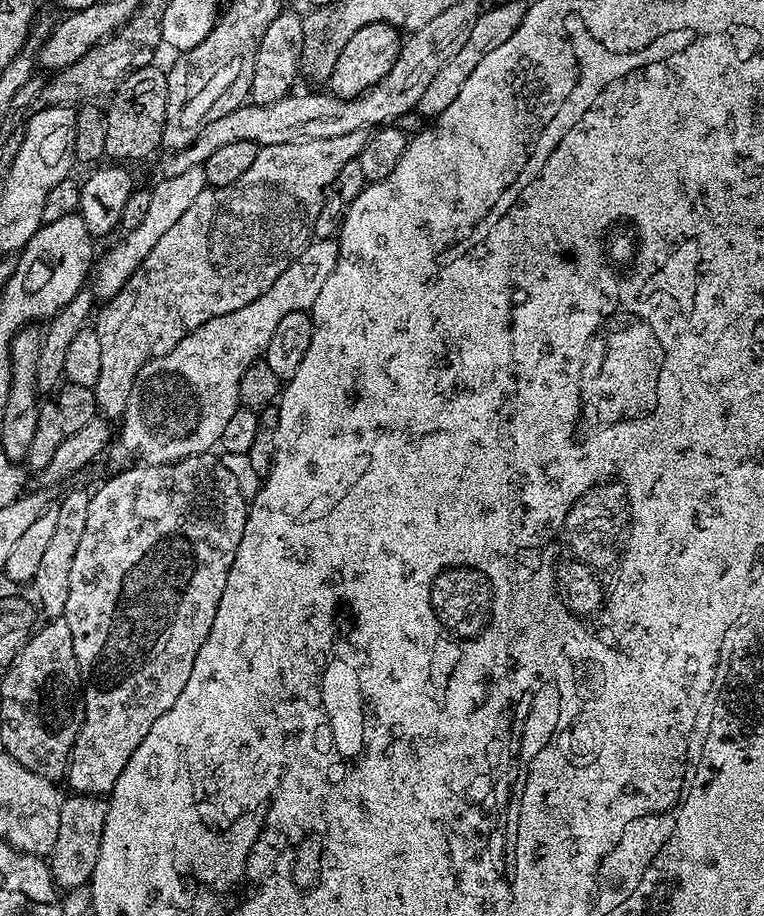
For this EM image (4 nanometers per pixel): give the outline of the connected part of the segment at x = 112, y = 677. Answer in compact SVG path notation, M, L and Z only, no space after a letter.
M212 454L187 456L172 464L144 464L136 466L140 468L128 468L125 472L110 477L96 493L93 491L88 497L90 510L86 517L86 530L82 530L82 542L78 542L78 551L70 565L70 592L66 594L62 617L66 626L70 626L70 638L74 640L74 658L78 662L84 698L84 721L72 747L72 757L68 759L66 773L66 784L72 787L69 789L73 793L98 797L111 793L122 770L126 770L126 762L130 762L142 738L150 734L150 726L154 726L154 722L158 722L158 718L162 718L162 714L174 706L178 694L182 694L182 686L186 686L190 670L194 670L194 658L198 658L198 650L202 642L206 642L210 626L214 626L214 614L218 610L222 590L226 590L226 578L230 574L238 542L242 542L242 530L246 530L249 505L246 496L244 500L244 492L240 489L235 474L214 457Z

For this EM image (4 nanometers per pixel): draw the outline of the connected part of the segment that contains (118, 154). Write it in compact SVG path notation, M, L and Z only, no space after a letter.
M156 67L135 68L111 93L103 113L106 130L104 155L109 161L144 160L156 147L159 149L163 145L168 74L163 67Z

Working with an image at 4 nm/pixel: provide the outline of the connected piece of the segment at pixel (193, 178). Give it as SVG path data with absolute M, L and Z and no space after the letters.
M200 166L182 170L182 174L164 176L156 185L151 185L150 207L146 210L146 218L142 218L141 224L134 231L124 232L121 240L101 260L99 257L90 280L95 295L100 298L116 296L118 290L124 288L128 279L132 277L134 270L142 264L146 254L154 250L154 242L158 242L158 238L162 238L162 234L166 234L166 230L170 230L170 226L174 226L174 222L178 222L178 218L182 218L186 210L190 210L194 198L198 198L198 194L202 194L205 187L204 170Z

